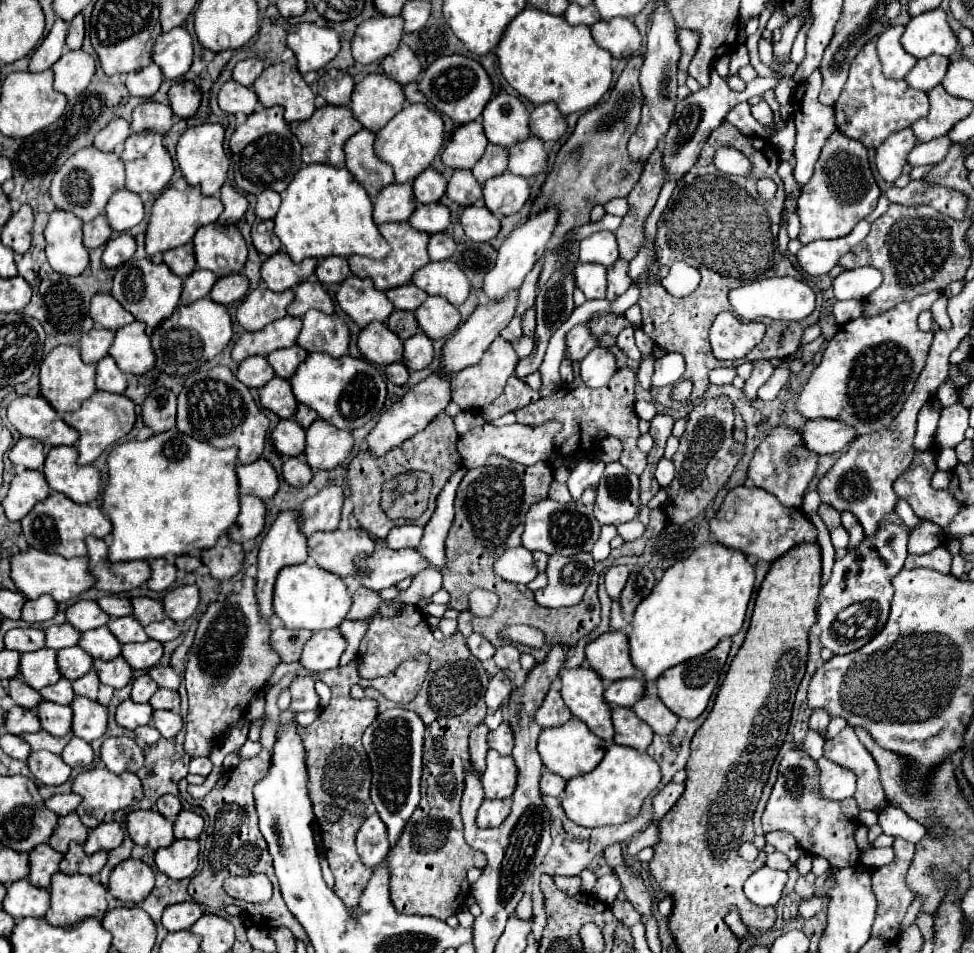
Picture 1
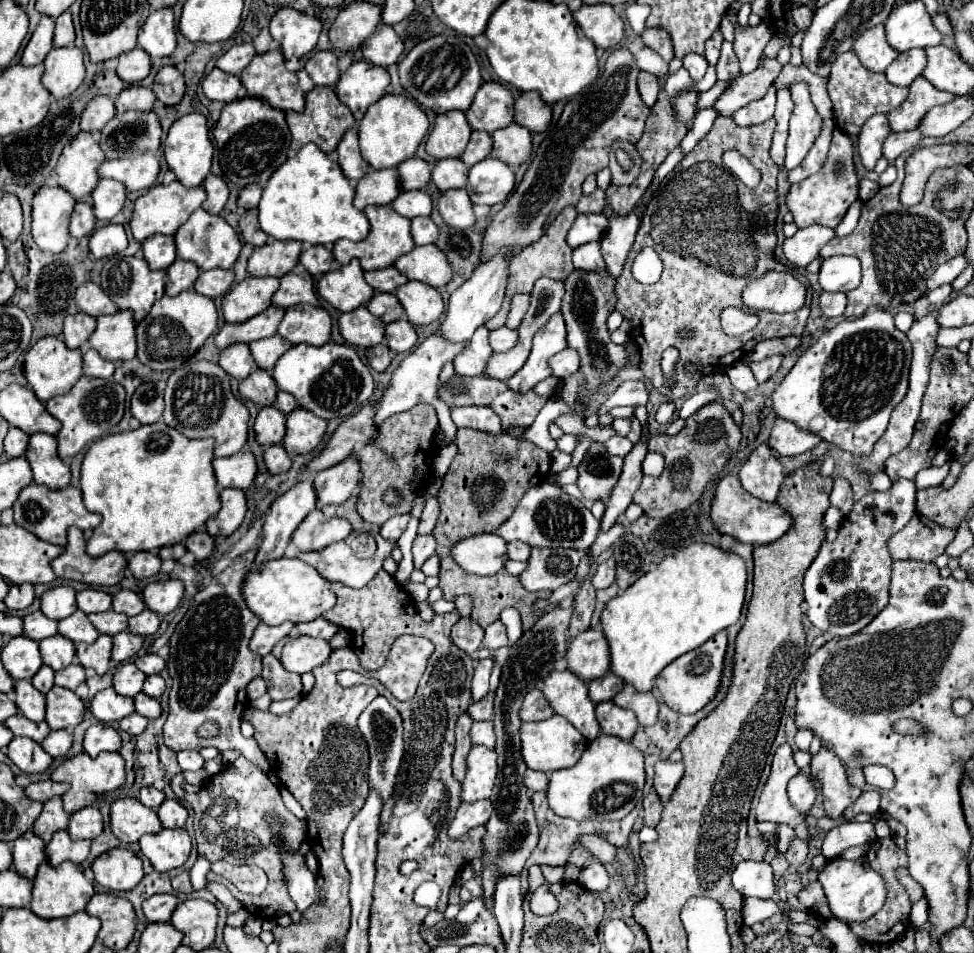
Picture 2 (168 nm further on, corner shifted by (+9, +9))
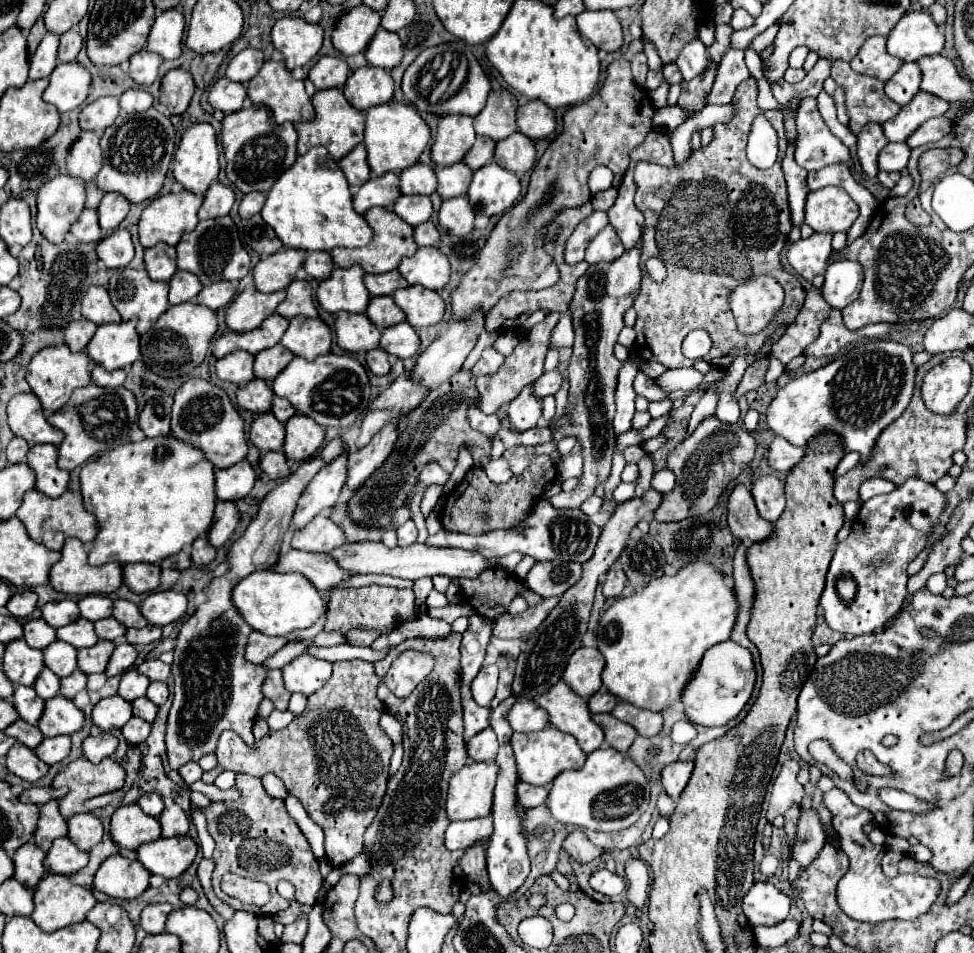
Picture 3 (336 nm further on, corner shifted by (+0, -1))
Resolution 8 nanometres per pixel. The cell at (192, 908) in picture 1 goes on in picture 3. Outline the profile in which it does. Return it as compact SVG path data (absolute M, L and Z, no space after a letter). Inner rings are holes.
M156 903L156 905L148 905L142 915L140 915L140 925L146 933L162 933L164 931L164 923L166 923L166 917L170 915L174 907L168 905L168 903Z

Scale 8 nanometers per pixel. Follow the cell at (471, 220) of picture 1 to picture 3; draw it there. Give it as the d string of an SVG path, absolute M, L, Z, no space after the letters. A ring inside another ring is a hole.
M462 195L444 199L438 213L438 223L452 235L470 233L474 229L474 213L468 199Z

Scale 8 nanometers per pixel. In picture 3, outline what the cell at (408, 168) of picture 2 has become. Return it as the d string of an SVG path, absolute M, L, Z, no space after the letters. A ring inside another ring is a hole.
M416 163L400 173L400 191L404 195L430 195L436 191L434 169Z

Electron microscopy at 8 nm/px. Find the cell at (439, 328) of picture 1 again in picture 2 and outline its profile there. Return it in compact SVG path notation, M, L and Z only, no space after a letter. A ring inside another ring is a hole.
M409 281L395 291L401 301L407 319L413 325L429 325L443 315L443 299L437 289L421 281Z

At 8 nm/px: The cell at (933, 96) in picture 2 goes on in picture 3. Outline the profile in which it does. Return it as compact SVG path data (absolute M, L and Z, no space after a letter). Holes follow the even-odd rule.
M918 91L908 105L900 109L900 113L882 125L888 141L906 141L912 131L916 131L926 119L940 117L948 111L948 103L936 95Z

